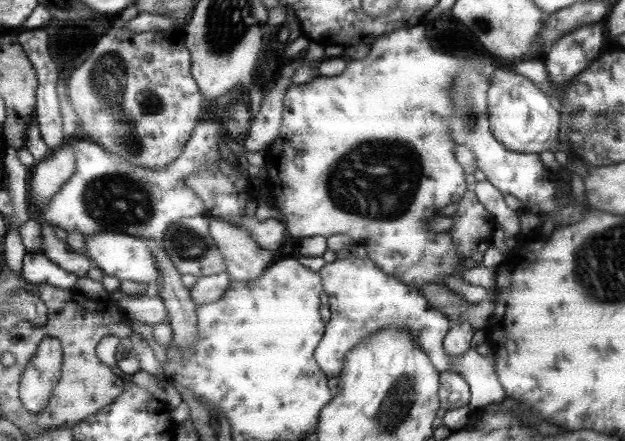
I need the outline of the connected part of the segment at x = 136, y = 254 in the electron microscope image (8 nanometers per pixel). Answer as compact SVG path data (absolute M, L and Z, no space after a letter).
M107 230L106 233L102 232L92 237L86 237L86 248L92 264L98 266L105 275L112 275L119 280L128 279L128 281L136 281L136 283L145 283L149 287L158 284L161 279L157 259L150 249L150 244L143 238Z

